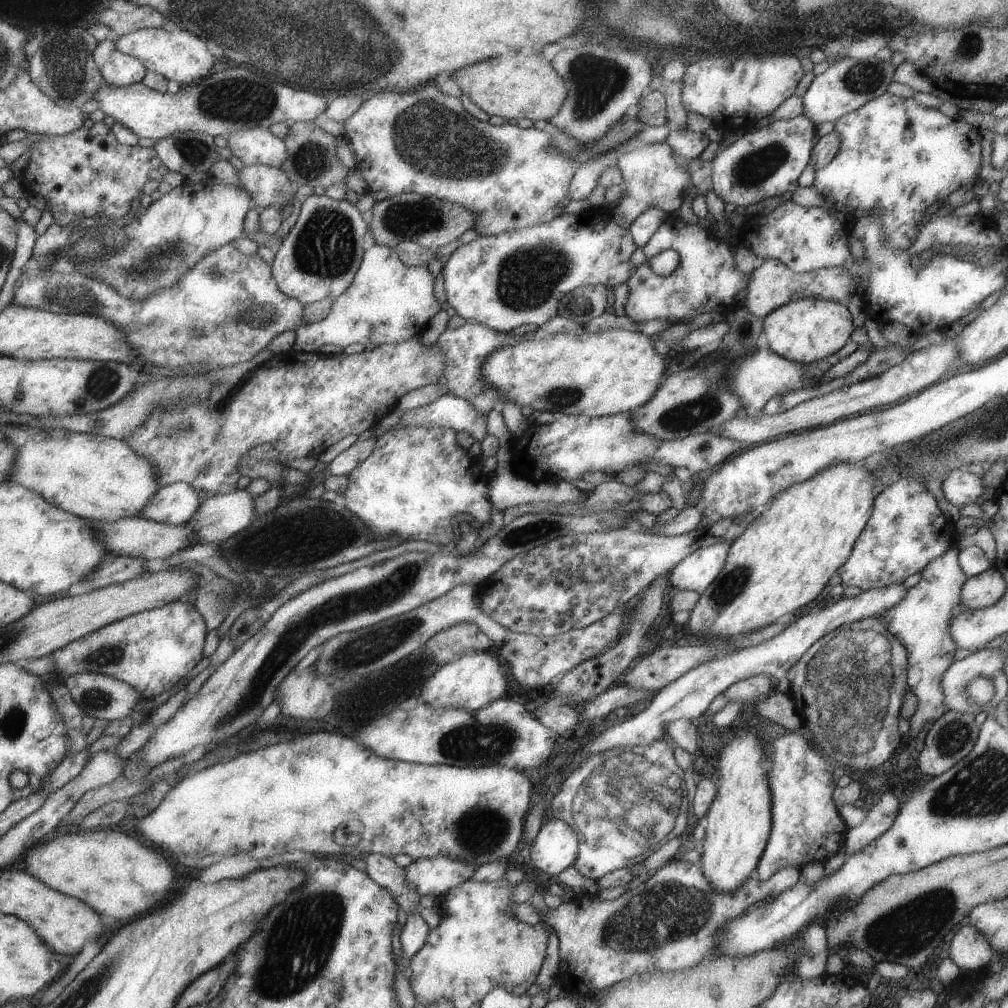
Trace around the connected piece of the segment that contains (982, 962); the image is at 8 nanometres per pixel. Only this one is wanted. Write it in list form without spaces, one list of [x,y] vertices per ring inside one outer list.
[[[963,926],[952,939],[949,957],[965,972],[989,967],[997,956],[988,938],[975,926]]]

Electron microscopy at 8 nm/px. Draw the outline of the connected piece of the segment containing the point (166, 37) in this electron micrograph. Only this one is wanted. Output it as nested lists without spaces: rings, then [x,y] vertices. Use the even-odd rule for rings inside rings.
[[[162,28],[140,29],[124,36],[114,38],[116,50],[134,56],[144,64],[148,71],[155,72],[171,81],[176,81],[179,86],[194,85],[210,76],[214,56],[208,50],[202,37],[193,32],[176,28],[169,32]]]

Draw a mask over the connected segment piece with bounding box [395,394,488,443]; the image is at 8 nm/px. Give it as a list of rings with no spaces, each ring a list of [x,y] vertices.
[[[447,394],[426,406],[402,412],[402,418],[395,428],[414,426],[434,426],[457,432],[468,432],[475,441],[482,442],[486,432],[486,415],[480,414],[468,400]]]

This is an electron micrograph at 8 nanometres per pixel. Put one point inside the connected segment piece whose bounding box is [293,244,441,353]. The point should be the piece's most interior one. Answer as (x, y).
(388, 302)

